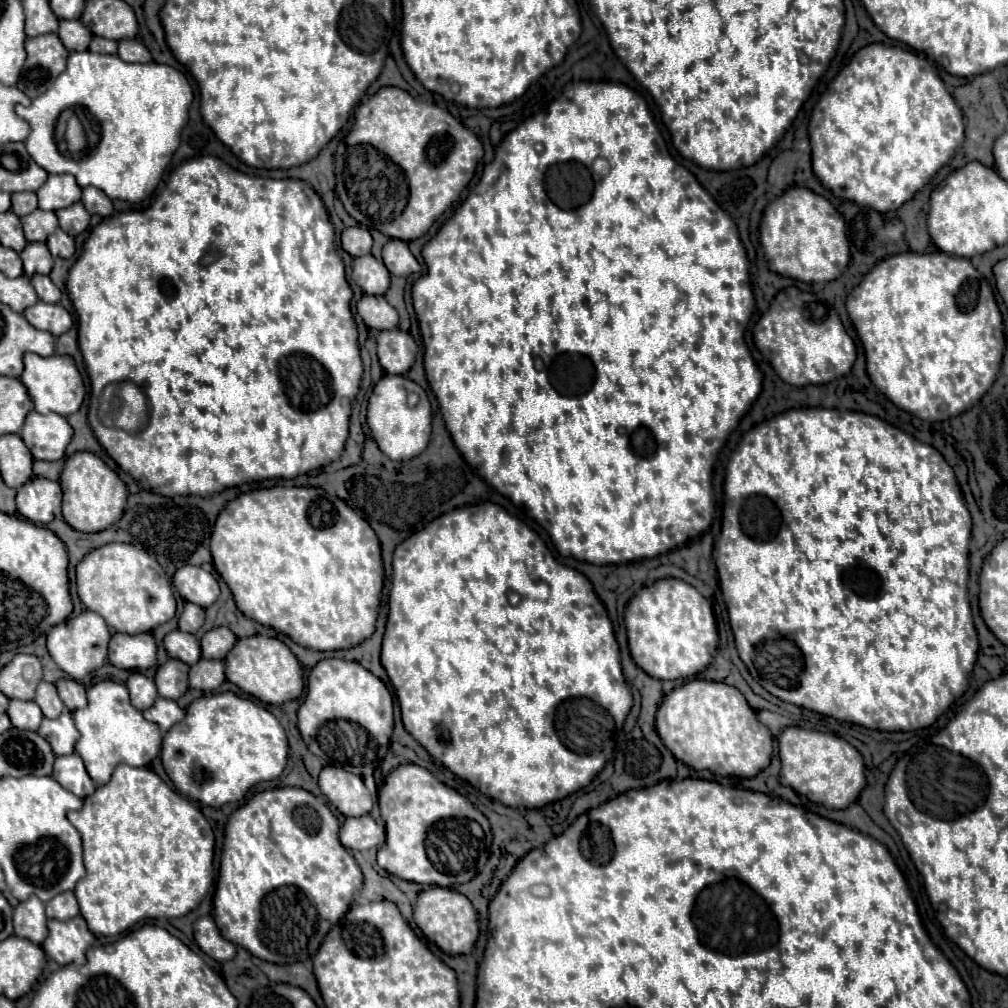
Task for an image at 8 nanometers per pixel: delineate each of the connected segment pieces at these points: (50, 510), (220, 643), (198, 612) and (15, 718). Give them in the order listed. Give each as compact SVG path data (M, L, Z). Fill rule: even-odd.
M36 477L18 489L16 507L32 523L50 523L60 515L62 489L58 481Z
M214 627L202 637L202 657L204 659L224 659L234 647L236 635L228 627Z
M186 603L180 619L178 619L178 627L180 631L186 633L196 633L200 627L204 625L204 609L200 605L194 603Z
M10 699L8 717L12 719L14 727L38 731L42 721L42 711L34 701L22 701L22 699Z

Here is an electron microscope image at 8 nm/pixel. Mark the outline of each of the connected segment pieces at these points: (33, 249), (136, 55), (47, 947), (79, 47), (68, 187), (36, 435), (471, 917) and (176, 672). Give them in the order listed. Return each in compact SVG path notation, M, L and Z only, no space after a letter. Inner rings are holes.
M28 243L24 247L24 251L20 253L20 259L24 263L24 273L28 277L32 277L36 273L48 275L52 269L52 263L54 263L54 259L44 243Z
M124 39L118 43L118 57L126 63L148 63L152 61L150 51L138 39Z
M74 917L68 921L58 921L58 919L50 919L48 921L48 937L42 943L46 955L50 959L54 959L58 965L68 965L68 963L84 963L84 953L88 947L92 947L94 943L94 935L88 931L84 917Z
M62 19L58 37L68 51L86 51L92 41L92 31L88 31L88 27L84 27L84 23L80 23L78 19L76 21Z
M50 175L46 183L36 191L36 195L40 209L58 211L62 207L70 207L72 203L78 203L82 189L72 175Z
M30 411L20 437L28 443L34 459L58 461L64 457L64 451L72 439L72 427L62 415L40 415L36 411Z
M430 887L418 895L414 907L414 921L420 931L434 941L448 955L470 955L478 939L478 913L472 907L470 899L462 893L444 887Z
M168 659L158 667L154 681L160 697L178 701L188 691L188 665L178 659Z

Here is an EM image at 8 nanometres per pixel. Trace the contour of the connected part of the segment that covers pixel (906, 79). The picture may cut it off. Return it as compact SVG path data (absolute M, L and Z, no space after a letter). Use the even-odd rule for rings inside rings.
M872 43L862 47L828 85L812 111L808 135L812 145L812 169L826 189L840 199L888 213L910 201L914 193L920 191L930 177L954 157L956 149L964 141L964 117L952 95L946 91L942 79L924 57L900 47ZM838 79L846 79L848 87L856 83L856 87L850 87L848 93L838 93L834 89L836 85L840 87L840 83L836 83Z

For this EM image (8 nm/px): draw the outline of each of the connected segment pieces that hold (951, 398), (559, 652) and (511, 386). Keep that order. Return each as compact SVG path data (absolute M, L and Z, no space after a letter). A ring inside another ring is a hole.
M934 251L934 253L900 253L900 255L892 255L884 261L880 261L876 267L872 267L872 271L866 273L866 277L862 279L862 283L858 287L852 289L852 293L846 299L846 309L848 315L854 323L854 329L864 345L866 351L866 371L870 381L900 409L924 419L924 421L944 421L950 417L956 417L960 413L964 413L968 407L972 407L972 403L980 401L984 397L984 393L992 387L996 373L1000 369L1002 363L1002 351L1004 351L1004 333L1002 333L1002 315L998 311L998 305L994 301L992 289L988 285L988 281L982 277L980 271L976 271L972 267L972 263L964 257L954 257L942 251Z
M496 503L460 507L440 515L422 531L408 537L402 545L396 547L392 567L394 573L388 597L390 613L382 640L380 660L388 673L390 683L394 685L406 731L456 777L468 781L480 793L508 807L538 809L586 787L608 761L614 747L614 735L618 729L622 729L624 719L632 707L630 687L624 675L620 679L622 665L612 623L590 581L582 573L560 565L536 531L532 531L524 521L512 517ZM506 591L518 591L522 595L522 601L516 607L508 605Z
M578 81L566 85L564 93L548 109L530 117L504 137L494 161L484 167L480 183L440 227L438 235L426 243L422 257L428 273L414 283L412 299L424 341L426 377L436 393L452 441L480 479L524 507L550 533L560 555L594 565L652 559L682 547L686 541L710 529L714 513L712 467L716 455L740 417L756 401L762 383L762 373L744 343L744 329L754 311L748 257L730 215L670 155L640 95L622 83ZM536 143L544 145L542 153L536 153ZM598 157L610 163L606 175L598 175L592 169ZM536 357L544 361L542 373L534 369ZM642 427L644 433L648 429L650 441L636 447L634 433Z

